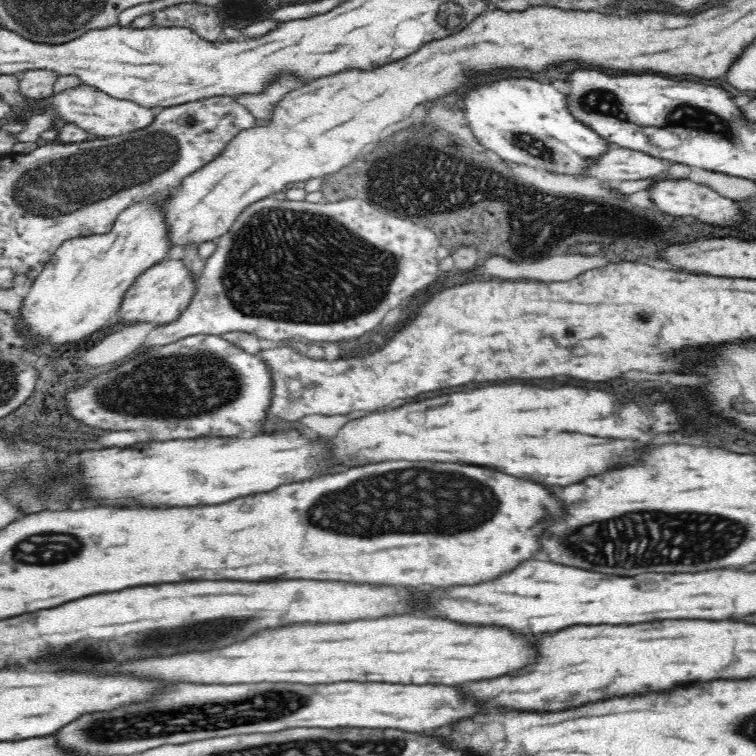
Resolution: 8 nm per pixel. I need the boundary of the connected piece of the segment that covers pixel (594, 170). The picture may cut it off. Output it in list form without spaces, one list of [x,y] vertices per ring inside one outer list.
[[[615,146],[606,152],[606,156],[597,160],[586,176],[599,178],[604,184],[619,183],[660,176],[666,172],[668,165],[667,160],[645,152]]]

